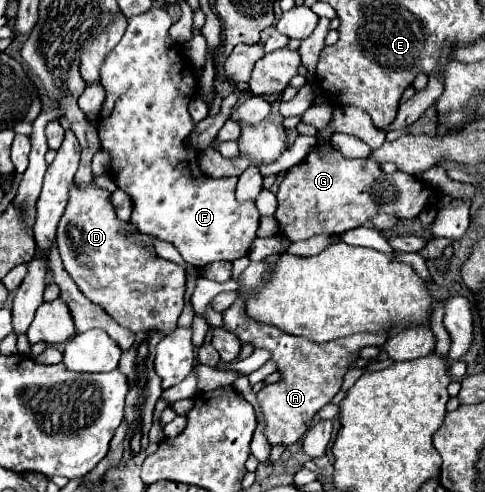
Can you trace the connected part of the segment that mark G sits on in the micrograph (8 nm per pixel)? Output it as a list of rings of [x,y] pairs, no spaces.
[[[315,145],[311,149],[311,153],[293,169],[287,171],[279,193],[277,193],[277,201],[279,207],[275,211],[275,217],[279,221],[281,231],[291,239],[291,241],[301,241],[301,239],[309,239],[311,235],[317,233],[329,233],[329,235],[341,235],[349,229],[361,227],[367,223],[367,219],[371,219],[377,213],[389,213],[395,215],[399,219],[415,219],[421,215],[421,211],[429,209],[431,205],[437,207],[439,203],[439,193],[423,183],[421,179],[395,171],[391,175],[385,175],[379,165],[373,159],[345,159],[335,147],[319,147]]]

